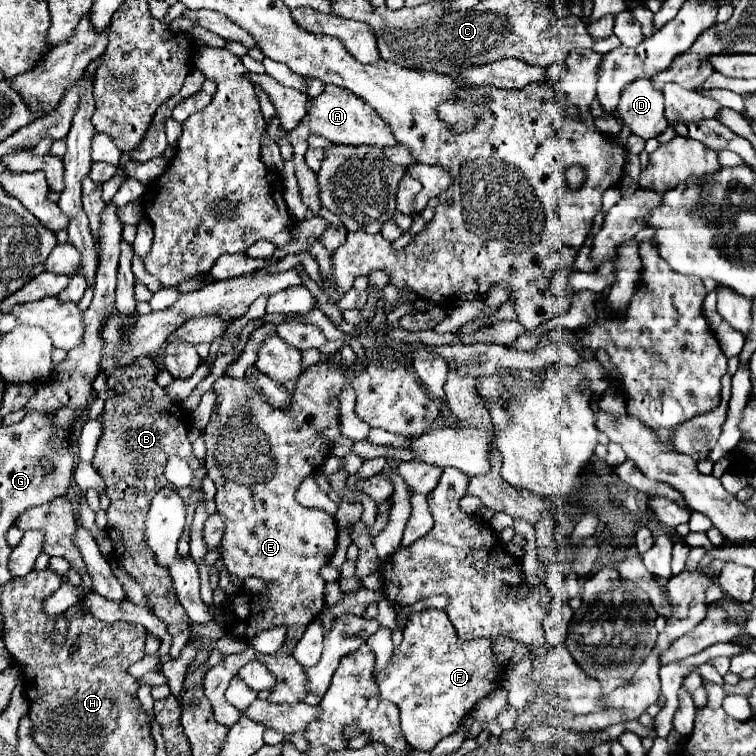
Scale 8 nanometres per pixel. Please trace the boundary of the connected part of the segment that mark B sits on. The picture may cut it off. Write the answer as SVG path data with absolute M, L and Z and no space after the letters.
M113 314L105 320L105 326L101 328L103 338L103 358L101 366L105 372L111 372L107 376L107 390L115 392L115 386L123 386L123 392L115 392L111 400L105 400L105 408L99 416L103 424L103 436L99 438L97 452L93 458L93 468L103 476L107 484L107 496L111 498L111 506L107 510L107 532L113 542L113 554L119 564L125 566L125 570L143 586L145 598L149 600L153 612L169 624L169 632L173 636L171 646L171 658L179 658L185 644L193 638L191 634L191 620L185 616L185 610L181 608L177 594L173 592L173 580L169 580L169 570L165 566L159 566L155 562L155 556L145 540L145 518L151 504L151 498L157 494L157 490L169 486L163 468L169 460L169 456L185 458L187 462L193 460L191 442L187 440L187 432L191 426L189 412L173 400L165 388L157 384L157 372L153 358L141 356L131 366L123 366L123 376L117 376L115 370L119 368L115 364L115 352L129 348L129 342L125 340L125 318L131 318L135 314Z

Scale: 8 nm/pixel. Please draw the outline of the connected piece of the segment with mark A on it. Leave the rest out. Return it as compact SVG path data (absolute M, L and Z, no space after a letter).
M327 84L325 90L315 96L311 100L311 106L305 114L305 118L297 124L297 128L293 132L287 133L287 139L293 144L293 162L297 168L297 180L299 180L299 188L303 190L303 198L305 204L311 212L319 212L321 210L321 200L319 200L319 182L317 176L311 176L309 168L305 166L305 152L307 152L307 138L315 134L315 136L323 136L335 144L371 144L371 146L395 146L397 140L389 128L389 124L385 124L385 120L381 120L381 116L377 116L377 112L373 112L373 108L369 108L369 104L365 104L365 100L361 100L359 96L353 96L351 92L345 92L345 88L337 88L333 84Z

